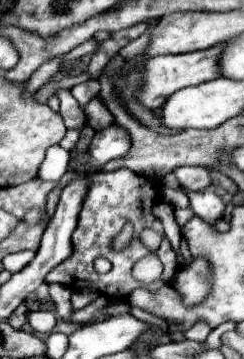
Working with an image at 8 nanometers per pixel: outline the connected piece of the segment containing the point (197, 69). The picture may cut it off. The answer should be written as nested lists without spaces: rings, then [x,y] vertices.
[[[215,45],[203,51],[193,51],[193,53],[181,53],[181,55],[159,55],[159,57],[151,57],[143,71],[145,71],[145,83],[143,83],[143,91],[139,93],[139,101],[151,109],[161,107],[175,91],[191,87],[191,85],[199,85],[211,79],[221,77],[221,67],[219,67],[219,57],[223,53],[225,45]]]

